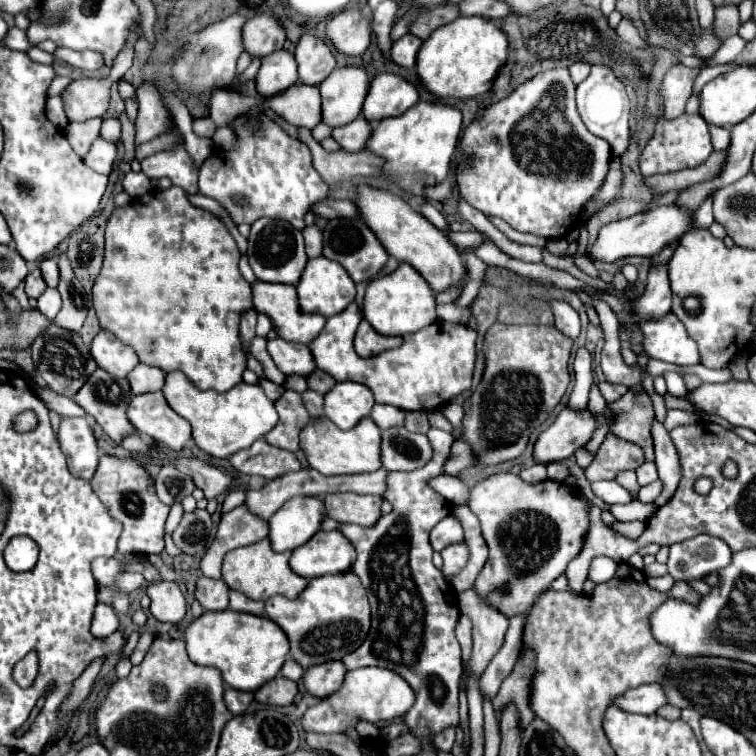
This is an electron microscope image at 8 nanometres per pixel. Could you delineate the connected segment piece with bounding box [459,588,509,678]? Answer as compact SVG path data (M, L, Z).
M475 588L459 594L459 608L473 622L473 656L469 666L479 678L489 660L501 648L509 618L503 618L503 614L495 612L495 608L491 608L485 598L479 598L479 594L475 594Z

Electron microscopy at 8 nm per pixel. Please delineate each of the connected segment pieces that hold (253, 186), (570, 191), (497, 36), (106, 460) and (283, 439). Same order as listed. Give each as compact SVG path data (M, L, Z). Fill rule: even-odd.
M261 116L263 126L259 130L259 134L249 132L247 128L241 126L241 118L233 120L231 126L237 134L237 150L235 152L217 152L215 156L211 156L207 162L203 162L201 170L199 170L199 194L209 196L213 200L217 200L221 206L225 206L225 210L231 214L231 218L235 220L235 224L253 224L255 220L267 216L267 218L283 218L289 220L297 230L305 228L305 214L309 212L311 204L325 200L327 198L327 184L321 180L319 174L315 174L317 170L313 168L303 168L303 162L313 162L311 158L311 150L299 142L298 139L290 137L284 130L281 130L275 122L271 122L267 116ZM237 196L243 196L243 202L235 202Z
M559 66L525 80L463 130L457 186L473 208L503 218L517 232L561 238L601 186L609 160L607 140L591 134L577 114L569 68Z
M459 16L457 20L437 28L421 46L419 54L417 54L417 74L421 84L439 100L447 100L447 98L475 98L485 94L491 86L493 80L499 72L499 68L507 62L507 52L509 52L509 44L507 44L507 36L499 30L499 26L493 20L485 20L479 16Z
M103 454L99 458L97 472L91 480L93 492L107 506L109 514L123 524L123 536L119 538L119 554L159 554L163 550L163 526L169 514L169 506L155 494L153 478L147 474L137 458L119 458Z
M285 390L285 394L275 400L275 408L279 414L277 426L265 436L271 446L297 452L299 450L299 432L311 420L303 402L301 394L293 390Z

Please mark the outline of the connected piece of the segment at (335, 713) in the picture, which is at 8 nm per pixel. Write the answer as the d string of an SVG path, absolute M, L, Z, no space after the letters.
M357 668L345 674L343 686L331 694L329 698L321 700L317 706L311 706L303 718L303 730L315 732L315 734L335 734L349 726L355 726L359 718L369 722L381 722L381 720L393 720L401 714L405 714L411 708L411 702L415 700L415 692L399 674L393 670L383 668Z

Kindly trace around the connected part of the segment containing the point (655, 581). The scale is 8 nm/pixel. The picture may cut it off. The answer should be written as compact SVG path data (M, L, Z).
M665 574L665 576L661 576L661 578L647 578L647 584L649 584L651 588L659 590L659 592L665 592L665 590L669 590L669 588L675 584L675 580L673 580L669 574Z

